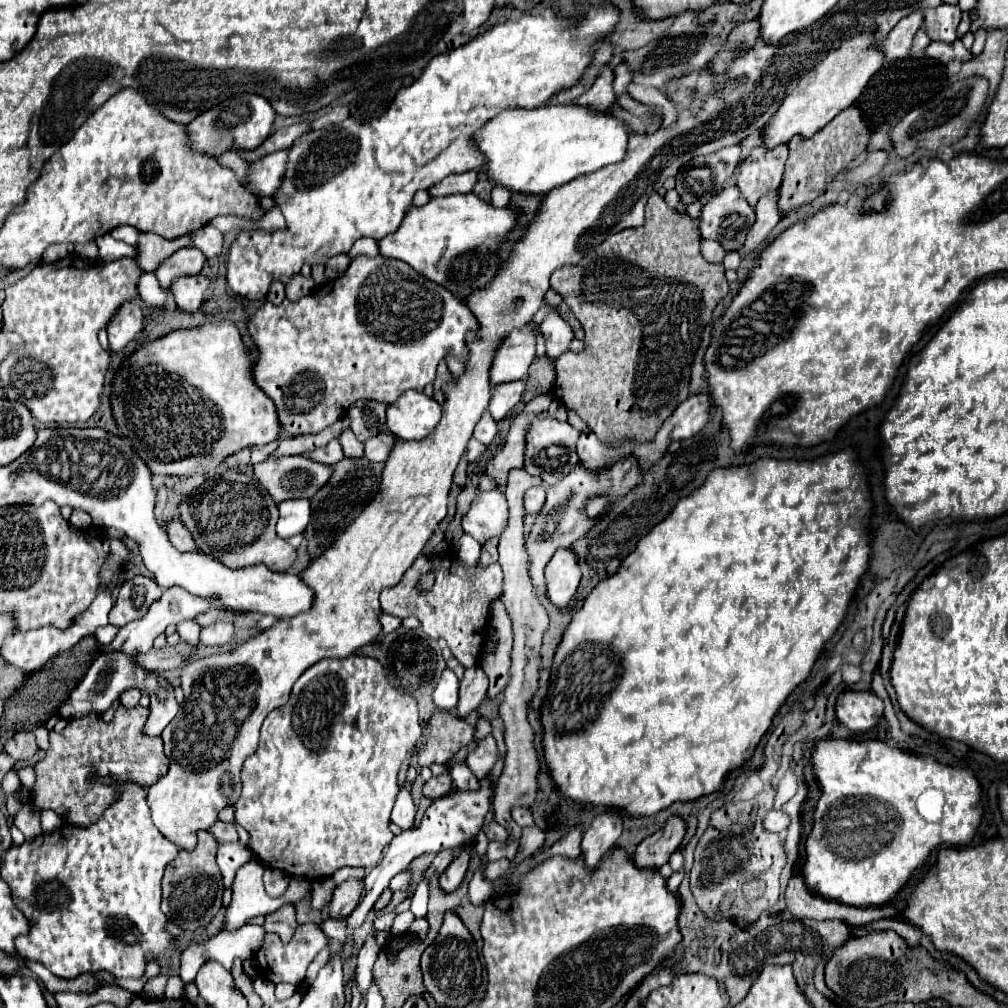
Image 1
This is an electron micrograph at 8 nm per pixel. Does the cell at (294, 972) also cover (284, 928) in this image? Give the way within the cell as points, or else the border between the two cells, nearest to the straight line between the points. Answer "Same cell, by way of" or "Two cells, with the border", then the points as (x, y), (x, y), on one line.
Two cells, with the border (267, 932), (278, 934), (282, 943), (286, 944), (291, 939), (291, 936), (294, 935), (294, 931), (299, 925)

